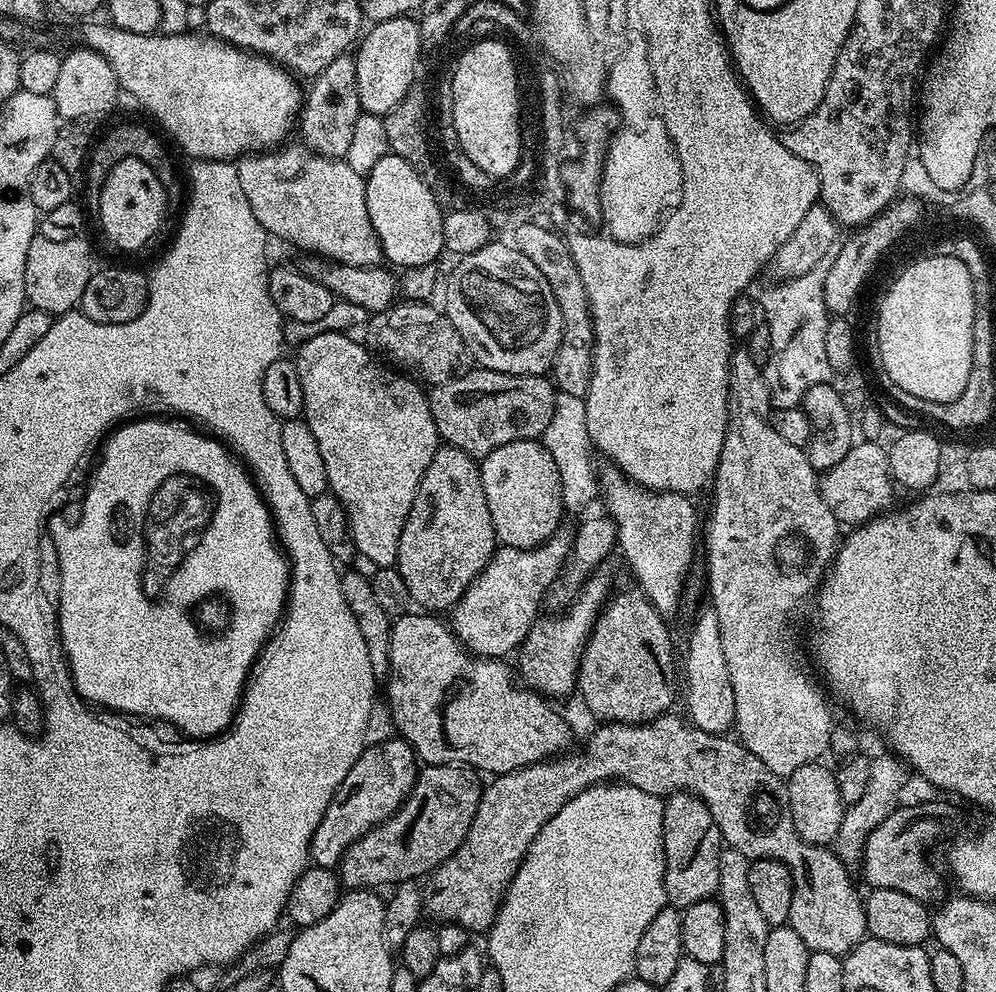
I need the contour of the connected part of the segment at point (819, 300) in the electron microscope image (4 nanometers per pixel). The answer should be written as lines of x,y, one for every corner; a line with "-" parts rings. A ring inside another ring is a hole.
821,263
793,280
773,283
773,288
764,296
762,320
770,328
773,346
766,367
773,409
795,408
803,401
810,386
827,384
833,379
834,373
826,358
826,330
830,313
824,301
825,278
826,267

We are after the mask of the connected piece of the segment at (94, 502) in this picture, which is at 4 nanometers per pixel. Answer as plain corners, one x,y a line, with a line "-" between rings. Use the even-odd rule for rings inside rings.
136,418
128,422
133,422
133,424
125,423
123,426
117,427
115,431
107,437
106,443
102,448
102,455
99,457
99,460
101,459
100,465
98,465
98,460
90,476
92,485
89,486
88,493
84,496
84,513
81,514
80,521
72,525
68,525
64,520
54,521
55,519
53,519
51,521
51,524
53,523
52,544
56,547
56,564
60,567
60,604
58,600
60,643
64,645
64,655
67,659
69,668
72,669
72,681
76,684
77,692
84,697
85,701
91,702
93,705
101,704
102,707
108,708
104,710
111,710
116,714
127,714
132,718
144,718
140,716
149,716
152,720
165,720
166,723
173,724
173,726
180,731
177,733
183,734
188,738
211,738
220,735
220,733
232,723
232,717
236,715
236,709
240,703
245,683
249,679
250,673
264,645
268,643
270,637
273,635
274,629
277,627
278,621
285,611
286,597
290,587
290,568
286,563
285,557
282,555
281,549
278,547
277,541
274,539
274,525
267,503
261,498
260,493
256,491
256,485
251,475
237,463
233,453
229,451
219,439
213,438
211,435
208,435
209,437
203,436
200,432
191,432
190,429
183,428
180,424
171,424
168,420
140,419
144,418

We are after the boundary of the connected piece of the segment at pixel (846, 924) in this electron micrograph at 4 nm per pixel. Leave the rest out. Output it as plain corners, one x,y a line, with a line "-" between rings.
672,715
656,716
645,724
601,723
600,729
585,742
584,749
577,756
561,754
489,779
489,784
487,781
483,785
478,810
462,846
458,846
451,858
438,865
427,877
428,888
426,884
422,896
423,911
427,915
429,912
436,922
457,924
473,933
487,933
498,914
500,903
504,901
512,875
524,861
528,845
540,833
542,826
546,826
546,822
550,822
550,818
554,818
554,814
558,814
570,798
598,784
619,782
661,798
667,798
674,792
691,792
710,810
715,827
727,847
738,850
749,861
777,860
788,867
794,890
794,898
790,898
788,924
796,931
798,938
806,942
808,951
825,952
841,958
847,956
865,939
868,930
864,900
852,885
849,867
837,858
831,847
806,842
794,830
794,818
788,809
787,783
775,776
770,766
762,763
762,758
754,758
754,754
750,754
750,750
746,750
746,746
731,735
703,732
701,728
693,727
683,715

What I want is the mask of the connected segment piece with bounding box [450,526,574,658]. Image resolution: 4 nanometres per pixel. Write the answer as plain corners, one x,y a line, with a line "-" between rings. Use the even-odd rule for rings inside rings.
560,526
543,544
538,544
535,548
497,547
488,565
480,571
478,578
474,578
474,582
470,582
462,598
450,609
450,627
456,633
456,639
469,652
481,658
504,658
507,657
507,652
515,653
528,637
528,631
533,624
537,623
541,615
540,603
544,600
544,591
555,582
564,559
569,559
573,537
571,531
568,533
564,526

